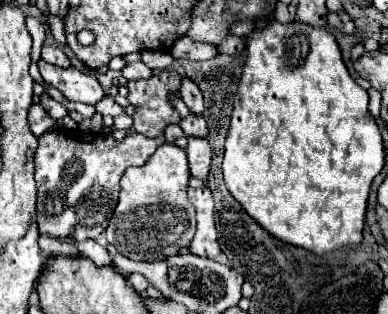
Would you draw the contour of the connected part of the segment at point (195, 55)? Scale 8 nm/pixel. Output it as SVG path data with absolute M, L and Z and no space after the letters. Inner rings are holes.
M179 37L169 53L173 55L173 59L191 59L191 61L207 61L217 55L213 45L197 43L191 41L189 37Z

